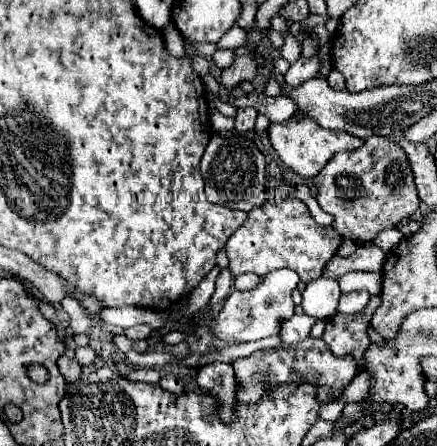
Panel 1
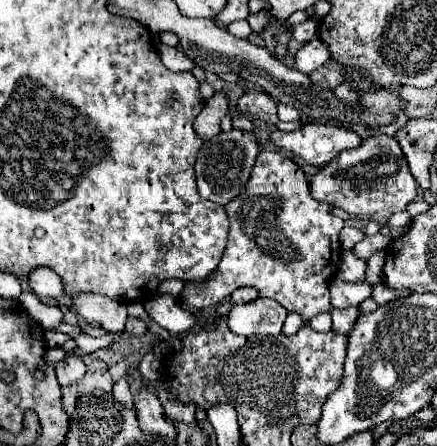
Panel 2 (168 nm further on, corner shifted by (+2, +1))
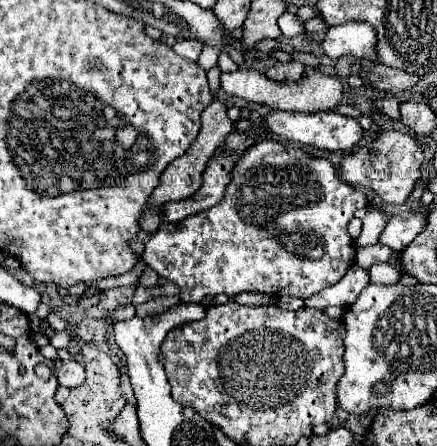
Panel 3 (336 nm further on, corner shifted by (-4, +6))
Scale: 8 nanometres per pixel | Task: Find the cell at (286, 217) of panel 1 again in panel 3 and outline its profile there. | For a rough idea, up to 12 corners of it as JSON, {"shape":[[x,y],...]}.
{"shape":[[264,138],[224,198],[138,234],[182,302],[310,298],[356,260],[368,204]]}

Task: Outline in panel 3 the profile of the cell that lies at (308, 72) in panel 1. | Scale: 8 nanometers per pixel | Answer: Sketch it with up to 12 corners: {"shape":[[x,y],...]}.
{"shape":[[364,20],[332,26],[324,56],[378,62],[376,32]]}

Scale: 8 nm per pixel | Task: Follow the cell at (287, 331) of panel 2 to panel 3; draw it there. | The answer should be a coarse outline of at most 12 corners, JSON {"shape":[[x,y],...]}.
{"shape":[[352,266],[304,306],[350,308],[370,284],[368,270]]}

